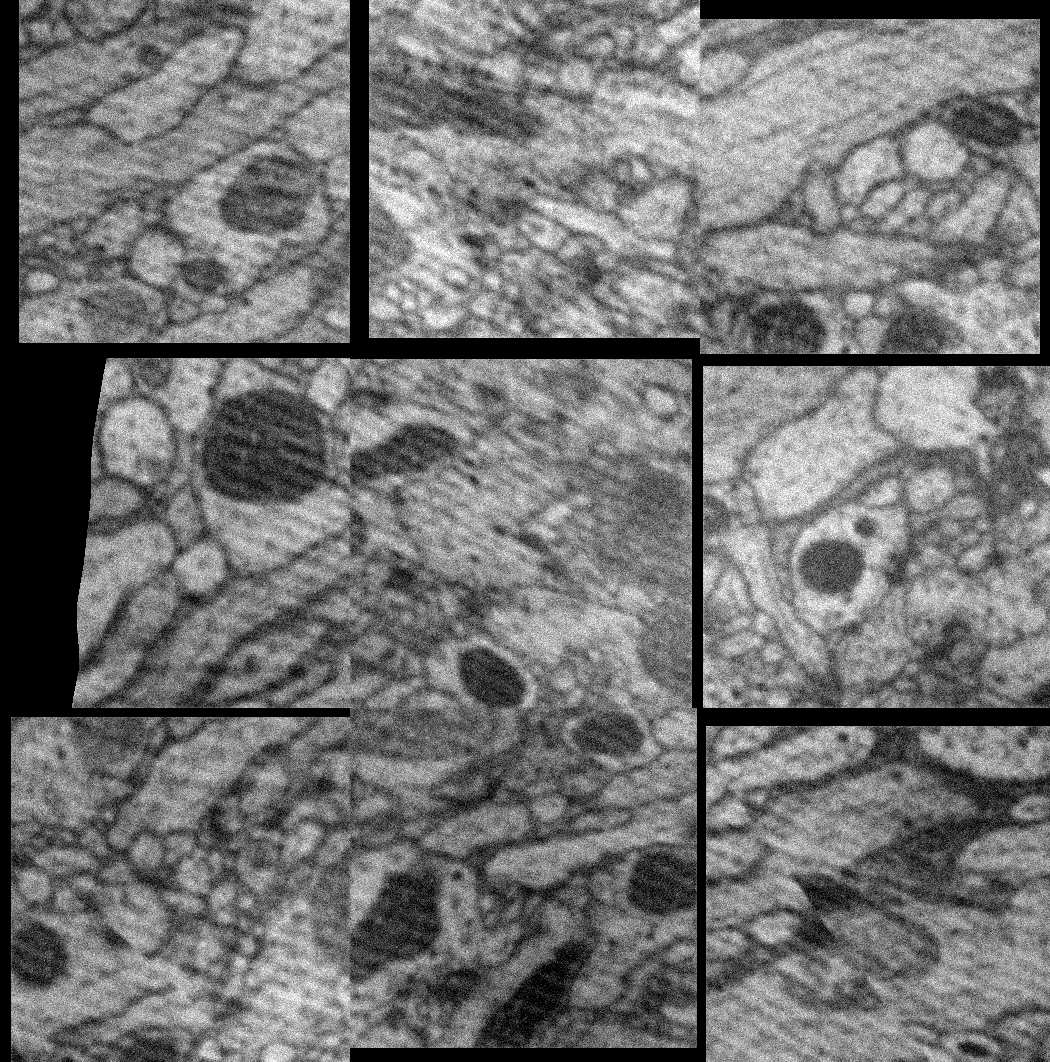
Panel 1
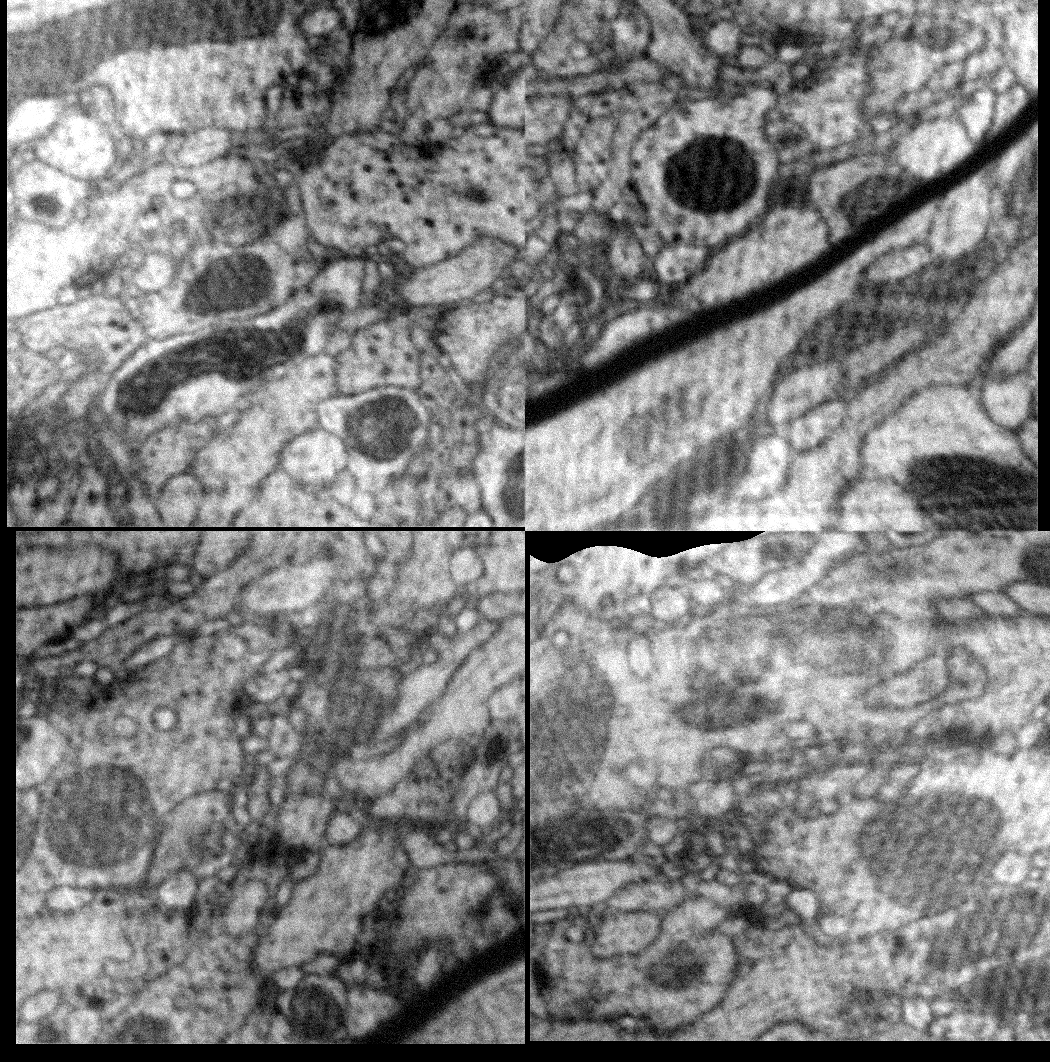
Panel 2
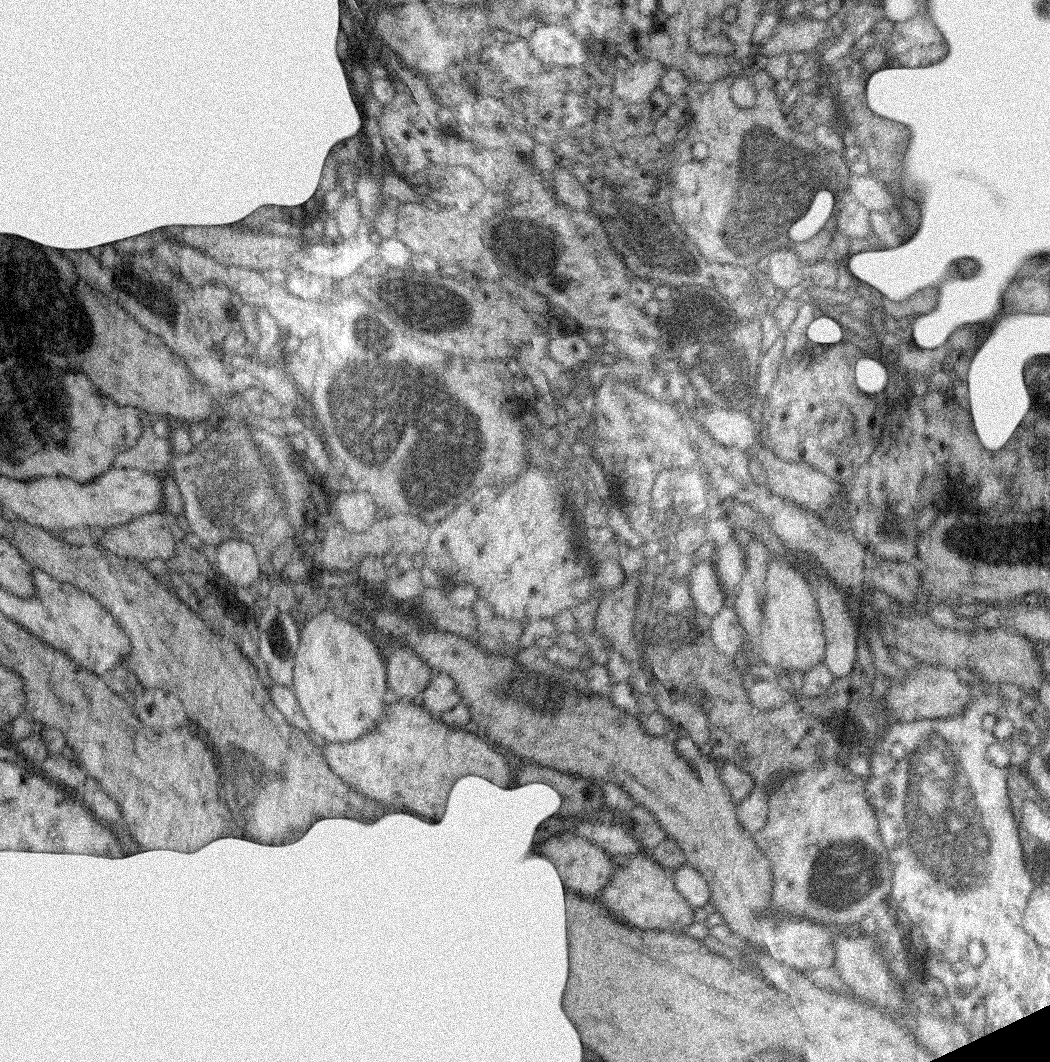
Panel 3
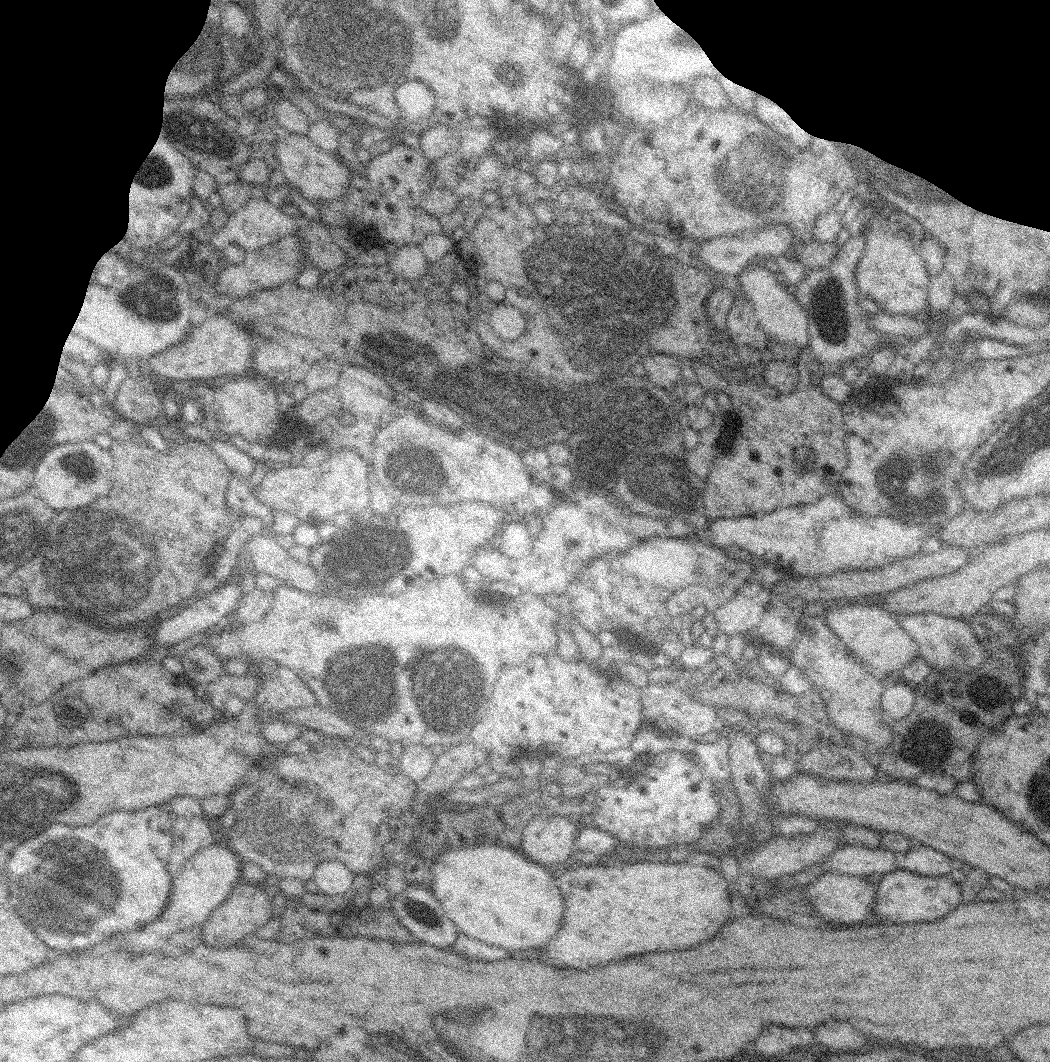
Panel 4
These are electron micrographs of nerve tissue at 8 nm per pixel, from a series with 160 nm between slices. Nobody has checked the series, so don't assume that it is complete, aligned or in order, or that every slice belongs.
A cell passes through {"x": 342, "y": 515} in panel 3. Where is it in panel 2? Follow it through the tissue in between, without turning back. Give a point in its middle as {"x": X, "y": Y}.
{"x": 485, "y": 809}

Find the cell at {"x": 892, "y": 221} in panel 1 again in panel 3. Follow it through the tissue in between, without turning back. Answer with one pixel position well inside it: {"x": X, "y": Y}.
{"x": 613, "y": 839}

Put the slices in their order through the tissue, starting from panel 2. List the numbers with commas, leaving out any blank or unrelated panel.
2, 1, 4, 3

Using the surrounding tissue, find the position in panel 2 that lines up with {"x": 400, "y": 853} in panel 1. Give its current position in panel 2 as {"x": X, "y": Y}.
{"x": 501, "y": 261}

